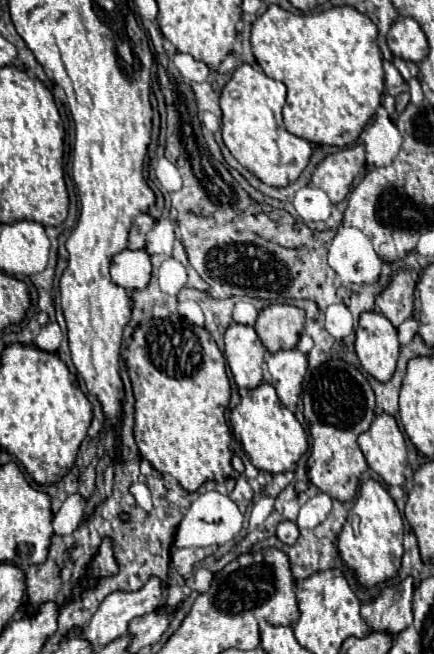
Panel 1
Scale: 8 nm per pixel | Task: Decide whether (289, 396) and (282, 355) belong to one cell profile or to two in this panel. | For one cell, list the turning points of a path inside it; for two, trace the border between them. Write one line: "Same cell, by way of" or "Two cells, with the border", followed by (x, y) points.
Same cell, by way of (289, 365)

